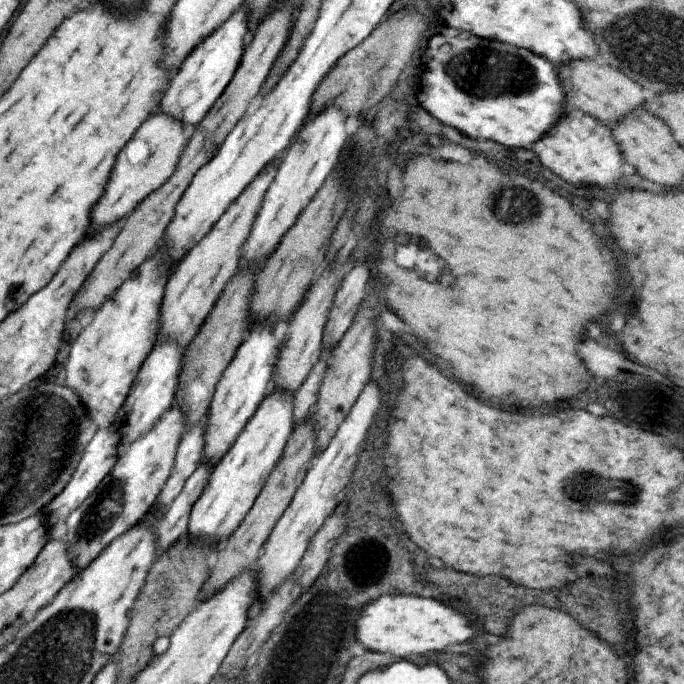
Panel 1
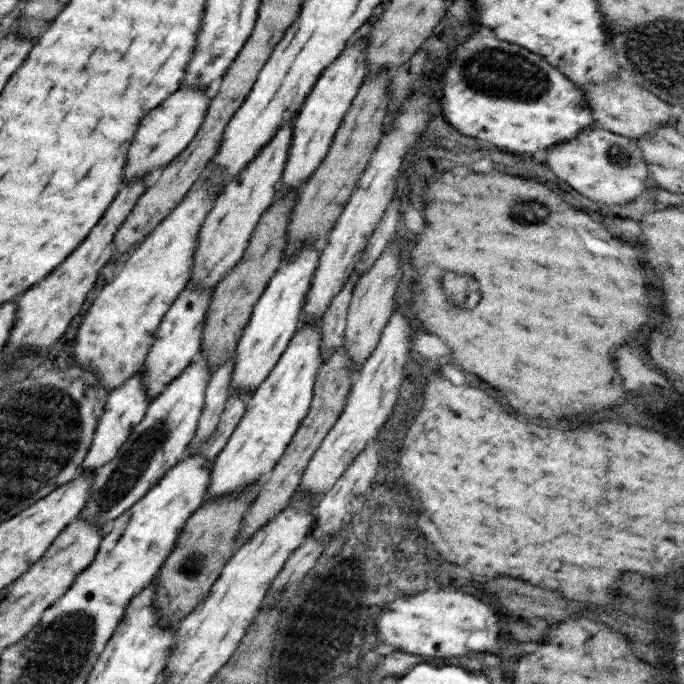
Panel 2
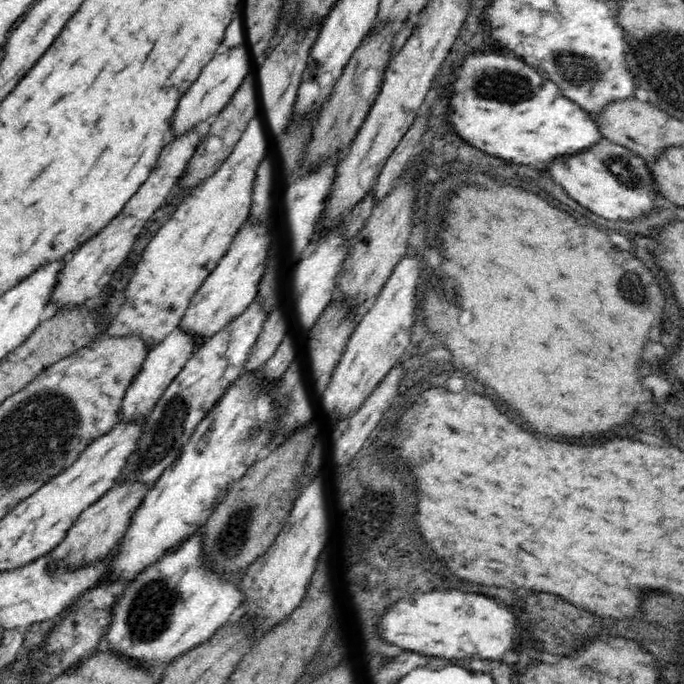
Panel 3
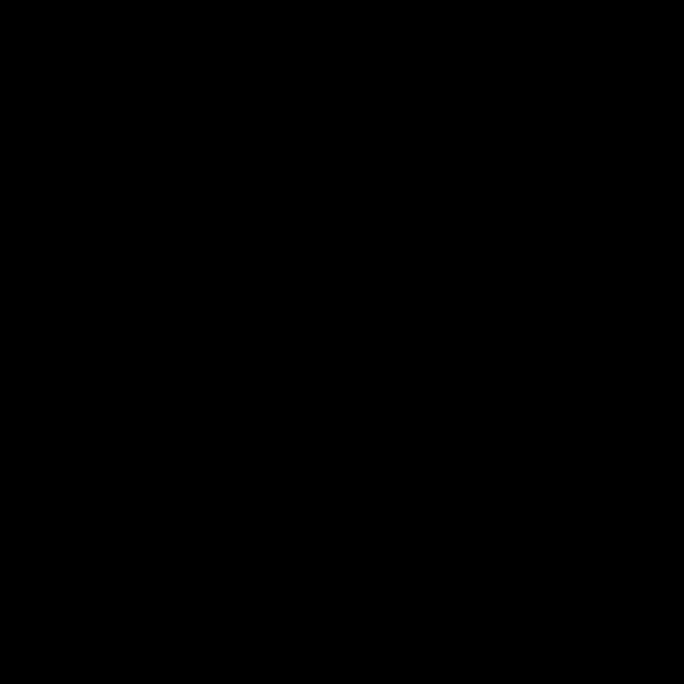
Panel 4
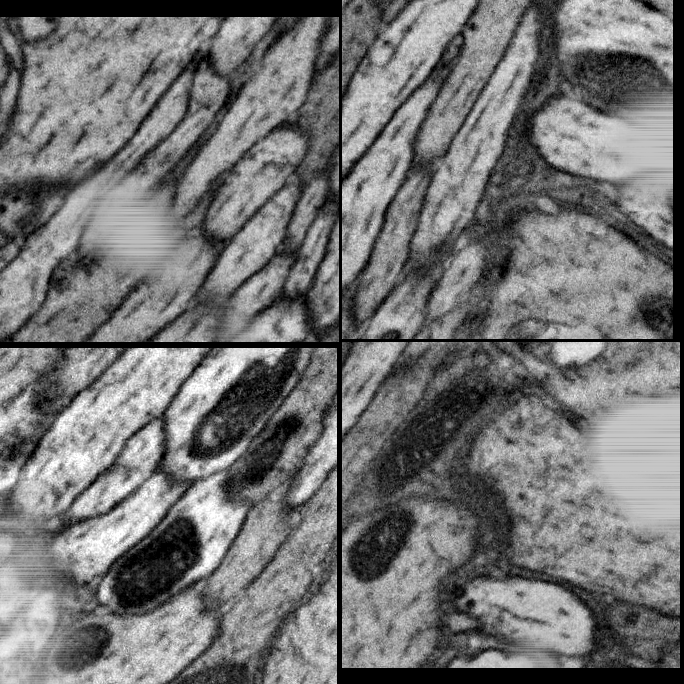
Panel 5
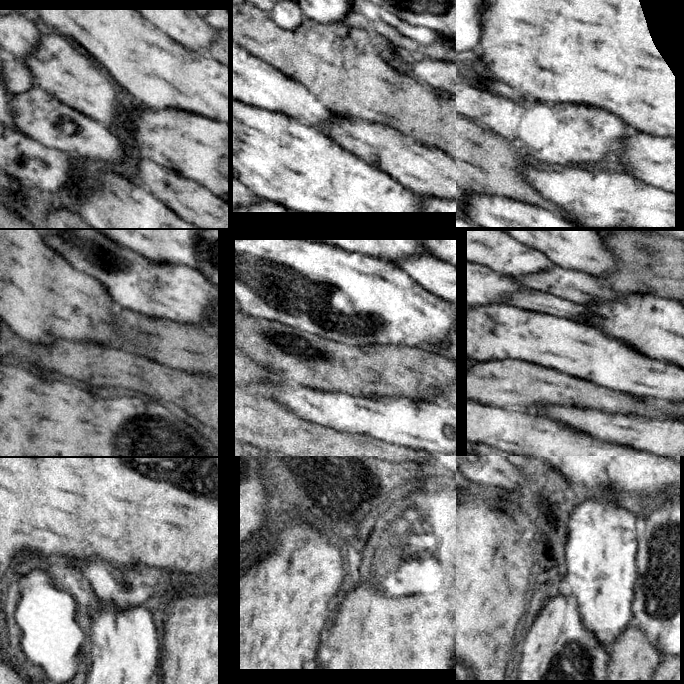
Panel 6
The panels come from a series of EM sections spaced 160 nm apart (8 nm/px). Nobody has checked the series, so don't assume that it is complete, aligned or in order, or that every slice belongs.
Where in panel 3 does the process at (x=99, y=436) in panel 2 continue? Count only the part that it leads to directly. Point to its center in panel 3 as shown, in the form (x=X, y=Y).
(x=164, y=364)

